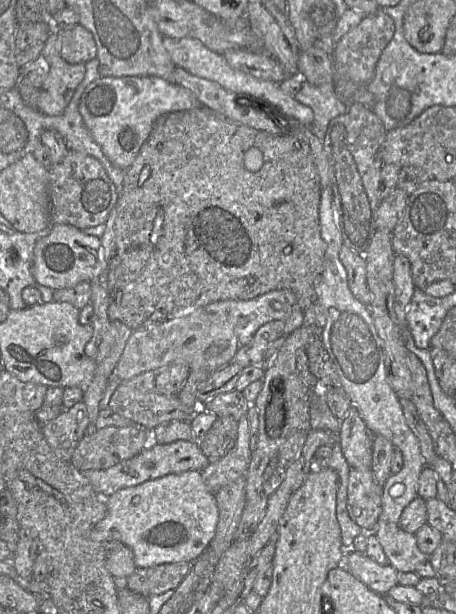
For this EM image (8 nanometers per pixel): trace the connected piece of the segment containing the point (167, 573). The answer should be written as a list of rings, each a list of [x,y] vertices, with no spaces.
[[[192,562],[164,563],[137,569],[128,577],[127,588],[149,598],[168,590],[176,590],[187,576]]]

